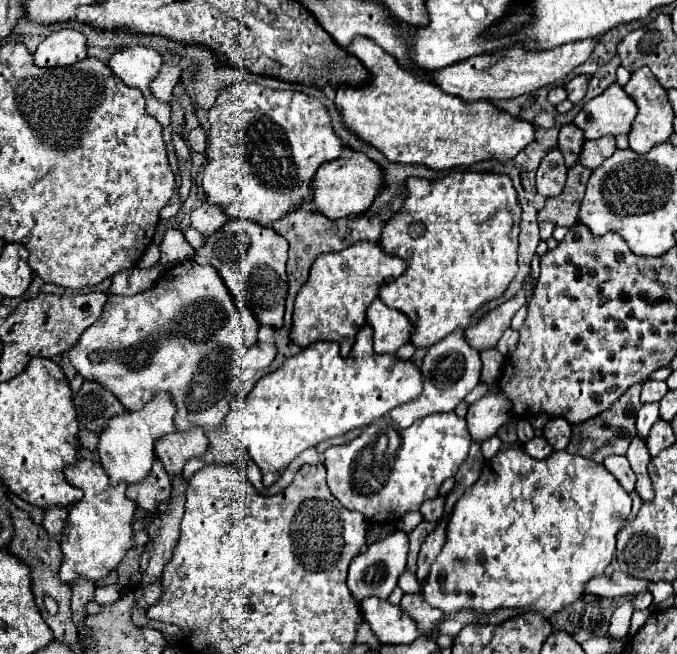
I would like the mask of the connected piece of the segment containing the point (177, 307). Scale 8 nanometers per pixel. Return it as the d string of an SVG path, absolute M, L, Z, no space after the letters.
M189 259L167 269L165 275L143 293L109 295L101 317L85 329L79 343L71 349L69 359L77 373L101 383L117 395L127 411L143 407L153 393L165 391L177 405L175 427L179 431L189 429L191 425L215 429L227 415L231 397L241 389L239 359L247 347L257 343L257 329L259 321L245 309L239 309L235 297L227 291L223 279L219 279L219 273L211 265L199 265Z

